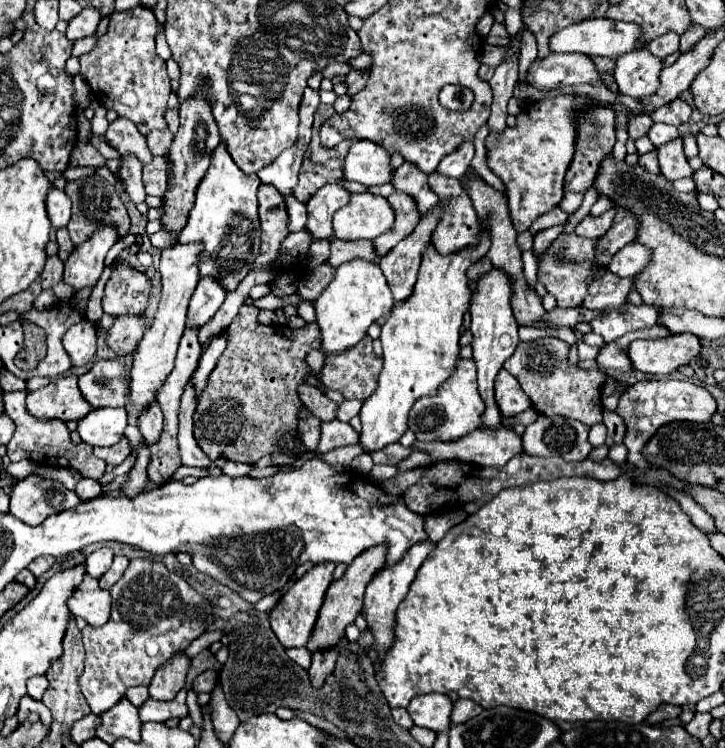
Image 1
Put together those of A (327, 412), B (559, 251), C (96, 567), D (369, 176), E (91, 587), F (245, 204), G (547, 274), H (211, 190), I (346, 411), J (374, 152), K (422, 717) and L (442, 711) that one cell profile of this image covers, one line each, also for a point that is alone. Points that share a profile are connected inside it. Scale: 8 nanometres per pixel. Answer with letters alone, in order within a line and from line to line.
A
B G
C
D J
E
F H
I
K L

